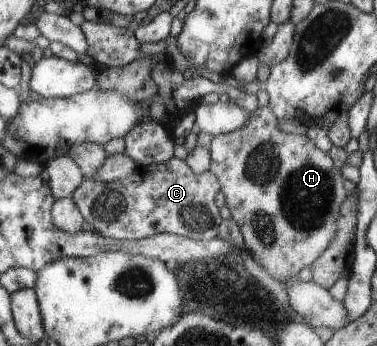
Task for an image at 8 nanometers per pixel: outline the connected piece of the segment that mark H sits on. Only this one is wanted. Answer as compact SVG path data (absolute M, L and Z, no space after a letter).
M271 106L257 107L250 114L249 120L247 120L247 124L245 124L243 128L235 130L235 132L228 132L214 136L211 145L209 146L211 158L210 171L214 172L215 176L222 182L222 192L225 195L226 206L231 212L231 218L235 220L243 235L243 240L245 242L244 250L247 250L247 252L251 254L253 260L255 260L259 266L261 266L273 279L279 281L281 286L285 288L289 296L289 304L291 305L291 308L303 318L307 325L314 329L331 328L331 330L339 330L339 328L343 328L350 323L349 318L347 318L347 310L345 310L345 306L343 306L339 300L335 300L335 298L329 294L327 289L324 289L313 281L299 282L297 276L303 268L311 266L311 264L315 262L327 248L329 248L329 244L333 242L333 238L335 238L335 234L337 234L337 216L339 216L341 204L343 204L345 198L347 198L347 192L343 185L345 180L343 180L344 177L341 174L341 170L335 168L335 164L333 164L333 160L331 160L331 156L329 156L327 152L321 152L321 150L307 138L307 135L302 136L299 134L287 134L287 132L282 132L279 130L279 126L277 126L277 119L278 118L275 116Z

